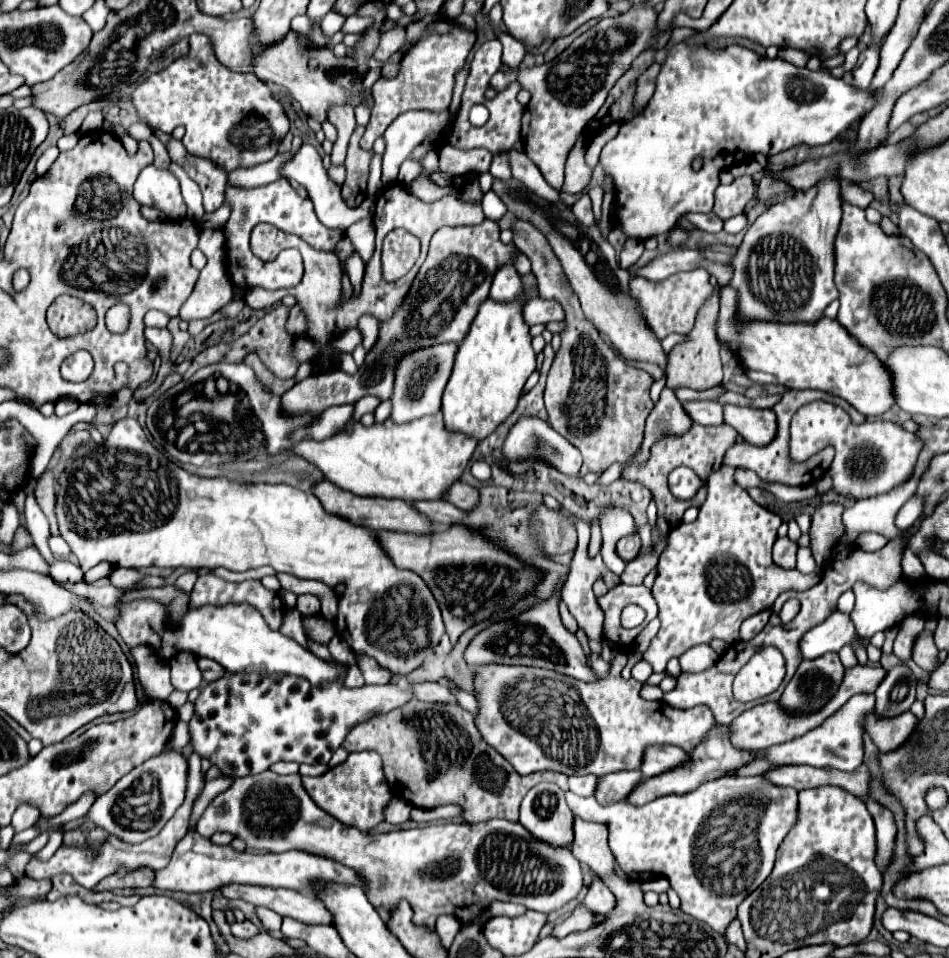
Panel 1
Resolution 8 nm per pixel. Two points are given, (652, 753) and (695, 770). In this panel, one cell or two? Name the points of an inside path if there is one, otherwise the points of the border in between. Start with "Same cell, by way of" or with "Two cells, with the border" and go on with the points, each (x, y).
Two cells, with the border (643, 779), (655, 777), (660, 775), (660, 773), (670, 771), (670, 769), (678, 768), (680, 765), (688, 764), (690, 762), (688, 751)

